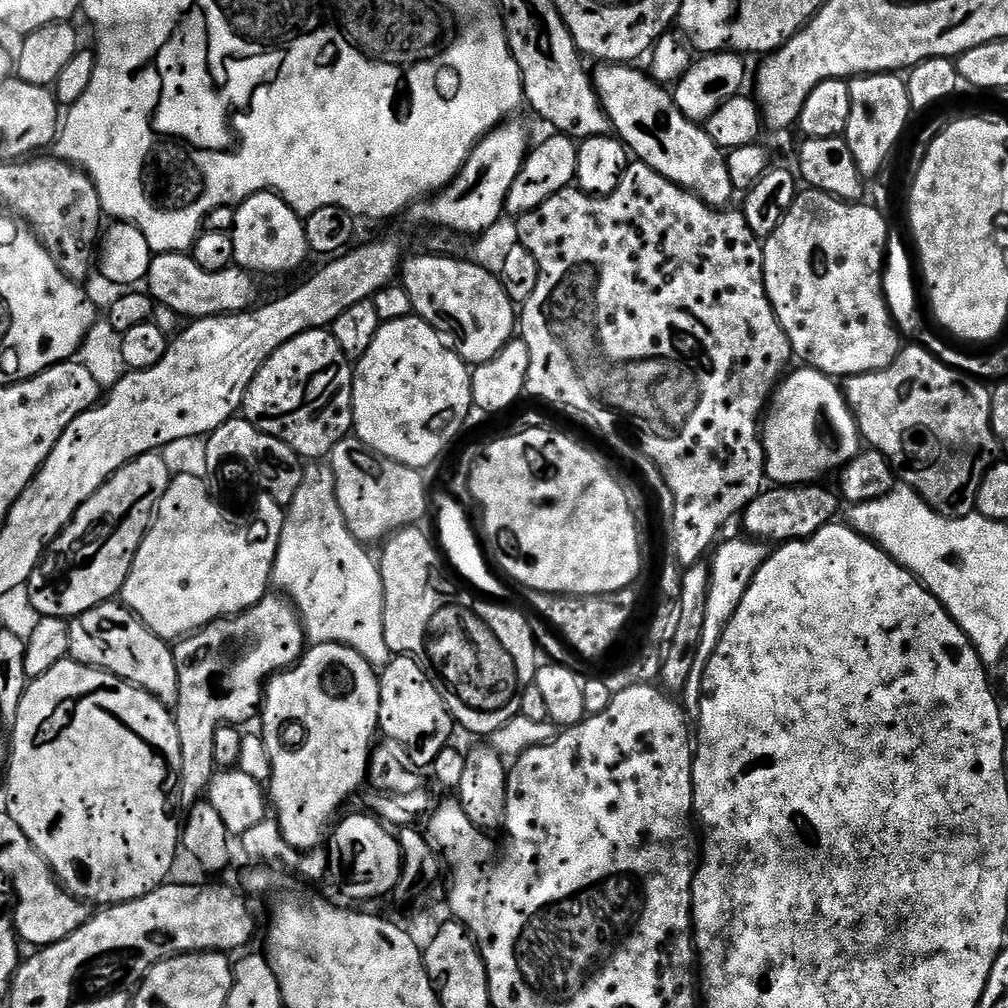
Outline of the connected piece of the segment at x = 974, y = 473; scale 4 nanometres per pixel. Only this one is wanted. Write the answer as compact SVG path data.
M908 346L888 368L847 377L842 391L860 427L863 443L882 453L907 487L915 490L935 512L952 520L976 511L980 484L998 460L998 441L992 429L992 393L981 381L955 372L924 348Z

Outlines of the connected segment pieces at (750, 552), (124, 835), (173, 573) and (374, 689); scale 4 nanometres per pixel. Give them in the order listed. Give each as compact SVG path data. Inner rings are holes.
M751 538L743 539L728 541L725 539L715 549L714 555L711 557L708 574L710 590L706 598L706 626L702 630L702 638L698 646L698 654L696 655L697 665L703 666L707 664L708 659L714 654L714 650L720 641L720 636L724 633L724 628L730 622L732 615L738 610L746 590L752 584L752 579L756 577L758 570L763 566L766 559L766 551L764 552L765 545L763 543Z
M69 658L69 659L66 659L66 660L63 660L63 661L62 661L62 662L58 662L58 666L54 666L54 670L46 670L46 674L42 674L42 678L38 678L38 679L37 679L37 680L33 680L33 681L31 681L31 683L29 683L29 684L28 684L28 685L27 685L27 688L26 688L26 690L25 690L25 692L24 692L24 697L23 697L23 698L22 698L22 700L21 700L21 705L20 705L20 706L18 706L18 712L17 712L17 720L16 720L16 721L15 721L15 722L14 722L14 724L13 724L13 725L12 725L12 726L11 726L11 727L10 727L10 734L12 734L12 757L10 757L10 758L9 758L9 760L8 760L8 804L6 804L6 811L8 811L8 813L9 813L9 814L10 814L10 818L14 818L14 822L18 822L18 826L22 826L22 834L26 834L26 838L30 838L30 842L31 842L31 843L32 843L32 845L33 845L33 846L34 846L34 850L36 850L36 851L37 851L37 852L38 852L38 854L40 854L40 855L41 855L41 856L42 856L42 858L43 858L43 859L44 859L44 861L45 861L45 862L46 862L46 863L47 863L47 864L48 864L48 865L49 865L49 867L51 867L51 868L52 868L52 873L53 873L53 875L55 875L55 876L56 876L56 878L57 878L57 880L58 880L58 881L59 881L59 882L60 882L60 884L61 884L61 885L62 885L62 887L63 887L63 889L64 889L64 891L65 891L65 892L67 892L67 893L68 893L68 895L70 895L70 896L72 896L72 897L73 897L73 899L75 899L75 900L81 900L81 901L83 901L83 902L84 902L84 903L85 903L85 904L87 904L87 905L89 905L89 906L95 906L95 904L100 904L100 905L96 905L96 906L111 906L111 905L114 905L114 904L125 904L125 903L126 903L126 902L130 902L130 901L131 901L131 900L137 900L137 899L138 899L138 898L142 898L142 897L143 897L143 896L145 896L145 895L146 895L146 894L150 894L150 893L151 893L151 892L153 892L153 891L154 891L154 890L155 890L155 889L156 889L156 888L160 888L160 887L161 887L161 886L163 886L163 884L164 884L164 883L165 883L165 882L166 882L166 881L167 881L167 880L168 880L168 879L169 879L169 877L171 877L171 876L168 876L168 875L170 875L170 874L171 874L171 872L172 872L172 867L174 867L174 866L175 866L175 864L176 864L176 851L177 851L177 852L178 852L178 853L179 853L179 852L180 852L180 851L181 851L181 848L182 848L182 824L181 824L181 821L180 821L180 820L179 820L179 819L178 819L178 820L177 820L177 821L176 821L176 818L175 818L175 816L174 816L174 815L173 815L173 814L172 814L172 800L173 800L173 804L174 804L174 797L175 797L175 796L176 796L176 795L177 795L177 792L178 792L178 789L179 789L179 787L180 787L180 771L181 771L181 770L182 770L182 742L178 742L178 726L177 726L177 725L176 725L176 717L175 717L175 715L173 715L173 713L172 713L172 712L171 712L171 711L170 711L170 708L169 708L169 705L167 705L167 704L164 704L164 703L163 703L163 702L161 702L161 701L160 701L160 700L159 700L159 698L158 698L158 697L157 697L157 696L152 696L152 695L150 695L150 693L148 693L148 692L147 692L147 691L146 691L146 690L142 690L142 689L141 689L141 688L136 688L136 687L135 687L135 686L133 686L133 685L132 685L132 684L128 684L128 683L127 683L127 682L126 682L126 681L124 681L124 680L119 680L119 679L118 679L118 678L117 678L117 677L116 677L116 676L115 676L115 675L114 675L114 674L110 674L110 673L109 673L109 672L104 672L104 671L103 671L103 670L101 670L101 669L100 669L100 668L88 668L88 667L86 667L86 665L85 665L85 664L77 664L77 663L76 663L76 661L75 661L75 660L73 660L73 659L71 659L71 658Z
M173 475L124 583L124 607L132 611L155 636L169 642L198 632L215 620L238 616L247 608L253 608L259 600L269 595L272 567L278 554L286 515L282 505L268 495L261 495L255 501L255 506L256 517L239 528L224 517L220 509L223 507L213 499L203 479Z
M341 644L311 645L291 668L276 673L276 675L268 681L264 689L262 711L258 716L258 724L264 727L264 729L262 729L264 745L266 746L266 754L270 754L272 778L268 781L266 788L270 793L271 807L273 809L276 807L274 819L276 823L279 824L281 832L291 849L296 849L299 853L319 849L321 845L325 843L326 837L329 835L330 829L337 819L336 811L338 811L363 784L366 784L368 780L368 762L374 751L372 739L377 739L380 726L380 677L377 669L373 668L371 664L368 664L366 658L362 658L362 654L358 654L353 648L347 648Z

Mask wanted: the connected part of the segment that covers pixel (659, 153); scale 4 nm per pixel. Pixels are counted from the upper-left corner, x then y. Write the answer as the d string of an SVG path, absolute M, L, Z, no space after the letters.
M601 63L591 69L592 84L596 87L596 94L604 112L608 116L608 123L614 129L625 148L639 163L649 164L654 171L662 174L678 187L692 192L709 207L724 210L734 197L734 189L728 173L728 162L725 153L708 137L707 131L697 121L688 120L678 110L672 92L667 87L656 83L647 71L639 72L636 66L628 64Z

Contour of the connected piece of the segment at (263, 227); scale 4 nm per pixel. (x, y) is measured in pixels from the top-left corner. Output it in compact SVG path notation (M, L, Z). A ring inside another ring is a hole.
M259 192L246 198L236 208L236 217L231 233L234 242L235 267L243 268L249 274L265 272L268 276L280 276L283 272L296 272L310 257L304 220L275 192Z

